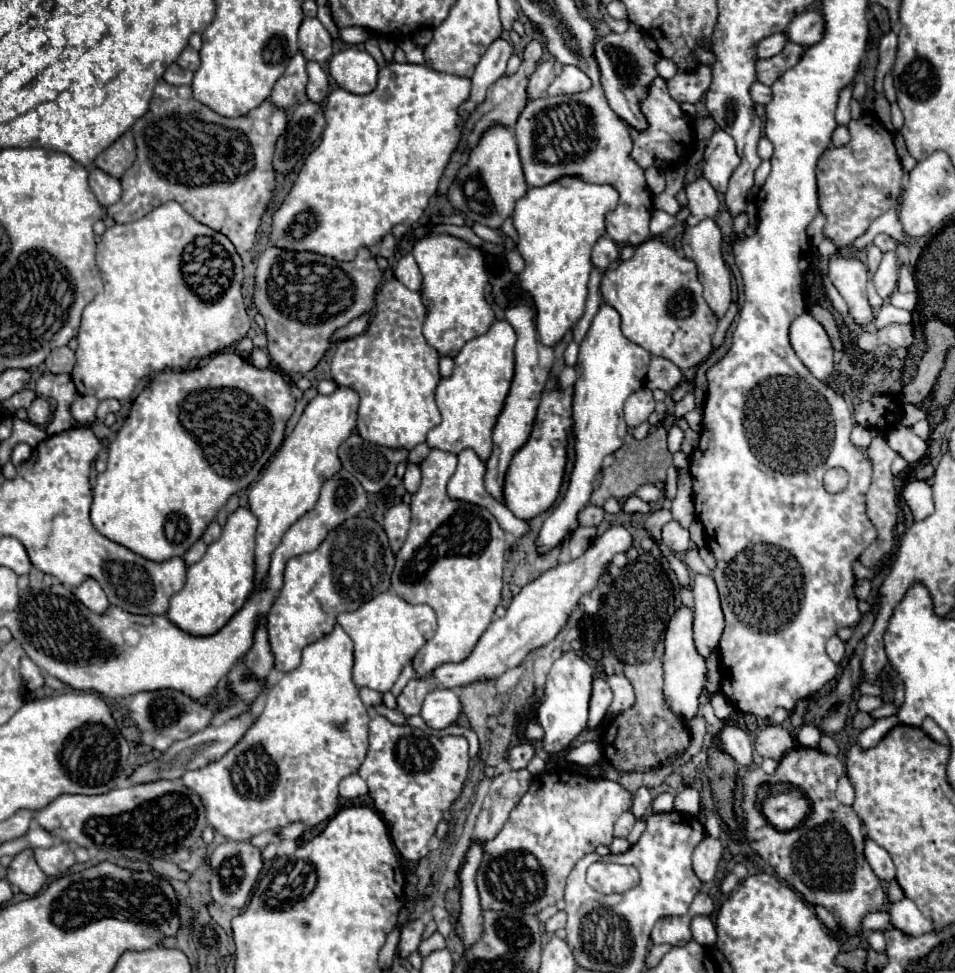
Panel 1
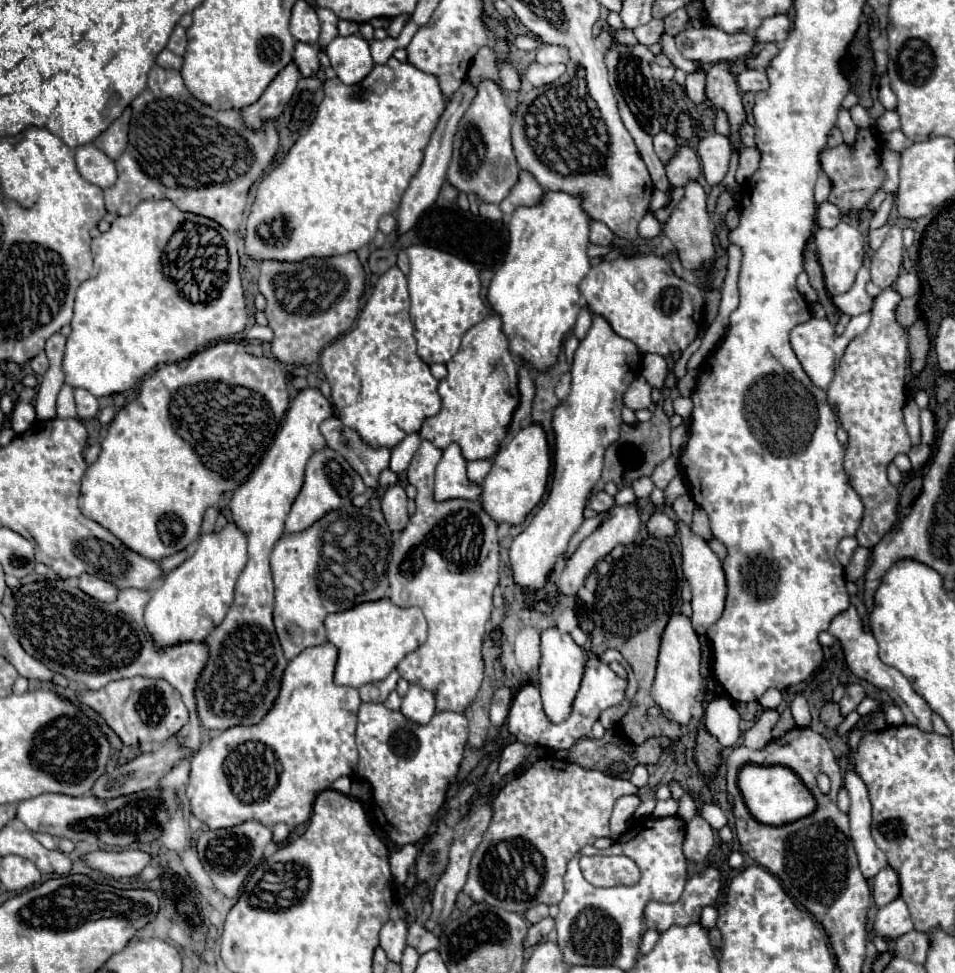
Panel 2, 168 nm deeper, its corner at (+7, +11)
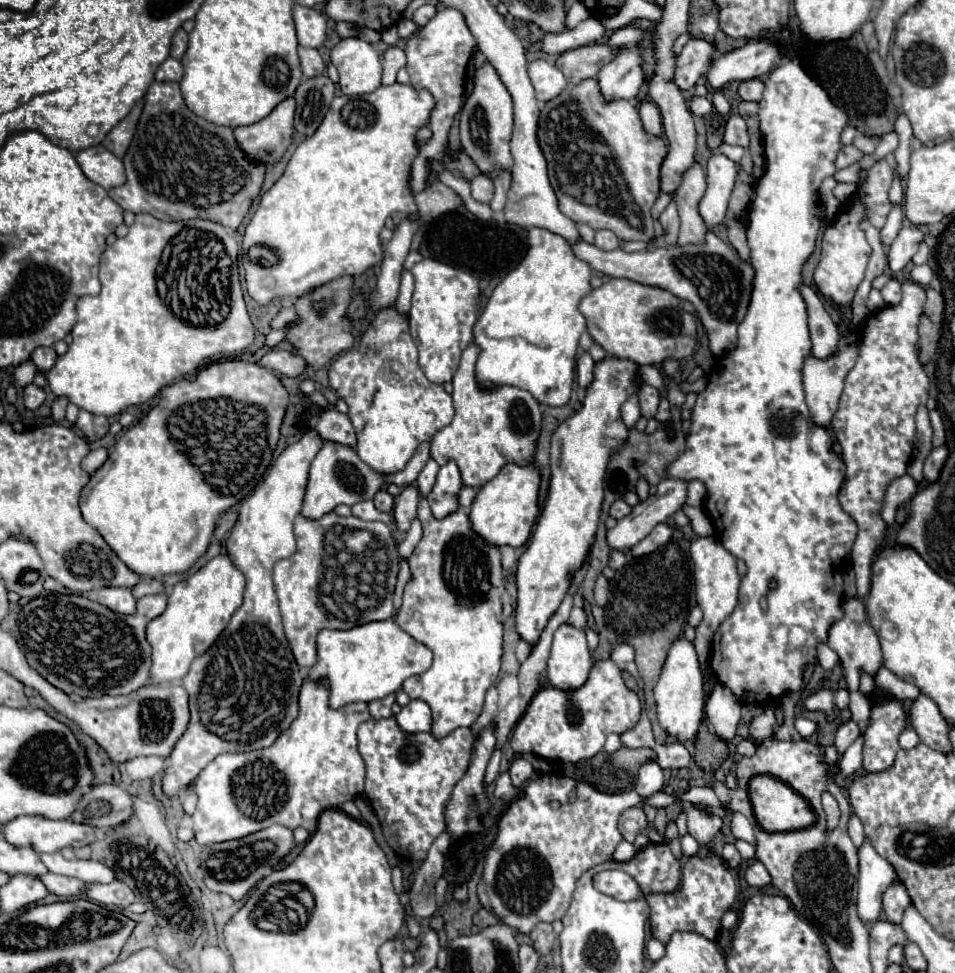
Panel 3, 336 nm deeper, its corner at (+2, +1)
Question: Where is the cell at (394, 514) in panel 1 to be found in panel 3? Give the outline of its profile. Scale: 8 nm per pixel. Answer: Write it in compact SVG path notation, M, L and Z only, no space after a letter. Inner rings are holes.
M408 485L402 489L402 493L398 497L394 497L394 523L398 527L400 533L406 533L410 529L412 519L416 517L416 507L418 507L418 499L420 493L414 485Z

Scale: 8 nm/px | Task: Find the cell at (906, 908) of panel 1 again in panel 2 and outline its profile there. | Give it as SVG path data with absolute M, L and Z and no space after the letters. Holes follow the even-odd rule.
M901 897L893 899L889 905L885 905L877 911L875 923L873 923L875 935L887 937L887 939L897 939L909 931L913 931L913 921L911 921L907 905Z

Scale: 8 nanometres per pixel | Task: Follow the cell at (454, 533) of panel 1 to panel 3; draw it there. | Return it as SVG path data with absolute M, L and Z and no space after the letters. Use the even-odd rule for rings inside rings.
M430 459L422 473L418 475L418 491L420 491L420 505L418 505L418 519L422 521L422 539L410 557L410 573L412 579L404 587L402 607L398 609L396 623L410 633L414 639L426 643L434 653L434 665L410 679L404 681L402 691L410 695L410 699L422 699L432 709L432 733L436 737L446 737L456 727L470 727L474 719L482 711L484 695L492 683L498 679L500 671L500 657L502 657L502 603L500 595L504 593L502 583L502 565L500 565L500 551L496 545L486 543L474 529L468 519L466 511L450 513L444 519L436 519L428 505L428 493L436 481L440 465Z

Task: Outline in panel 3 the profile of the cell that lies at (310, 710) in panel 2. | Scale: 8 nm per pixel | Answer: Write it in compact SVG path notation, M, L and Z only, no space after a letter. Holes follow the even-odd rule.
M304 679L300 697L298 697L298 717L292 725L278 735L274 745L262 751L246 753L222 753L212 763L208 763L198 779L196 793L198 805L192 815L196 841L200 845L222 843L230 839L246 837L254 831L266 829L268 825L282 825L288 829L304 827L308 833L314 833L318 825L318 815L324 809L340 807L344 801L360 795L364 791L364 761L358 753L358 727L370 719L366 703L348 703L340 709L328 705L330 687L326 679Z

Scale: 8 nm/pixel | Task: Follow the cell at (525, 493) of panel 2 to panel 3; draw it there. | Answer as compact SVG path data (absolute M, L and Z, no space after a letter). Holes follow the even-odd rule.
M532 463L504 465L494 479L490 479L484 487L480 487L472 503L470 521L474 523L474 531L478 531L478 535L482 535L486 543L494 543L498 547L500 545L522 547L528 541L532 525L540 513L538 491L540 491L540 471Z

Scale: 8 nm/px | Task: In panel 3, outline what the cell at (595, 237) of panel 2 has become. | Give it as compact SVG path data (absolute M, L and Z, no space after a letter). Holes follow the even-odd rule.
M600 229L600 231L596 231L596 239L594 239L594 245L598 247L598 249L618 249L620 247L620 239L612 233L612 231L608 231L608 229Z

